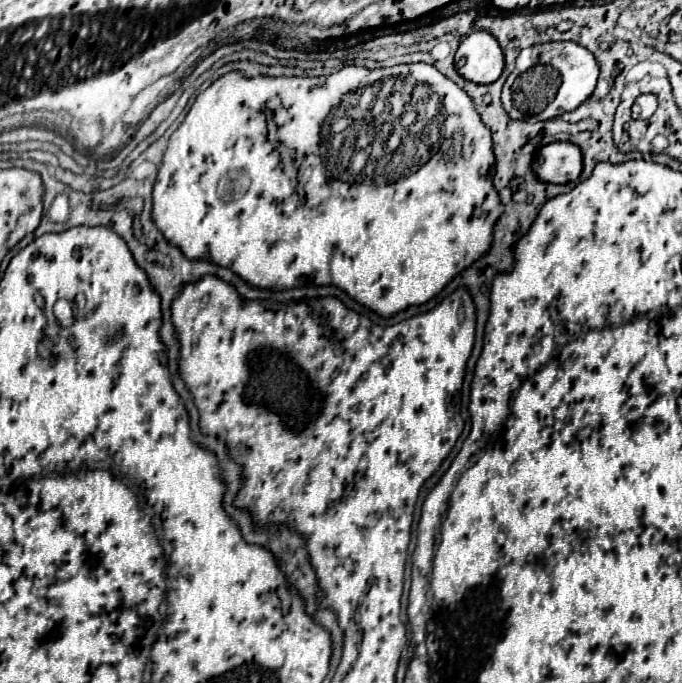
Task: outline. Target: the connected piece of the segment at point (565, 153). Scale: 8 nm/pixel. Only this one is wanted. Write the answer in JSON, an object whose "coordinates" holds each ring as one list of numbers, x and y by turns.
{"coordinates":[[569,141,551,143,539,149,533,169,545,183,569,183,575,181,583,169,583,155,579,147]]}

